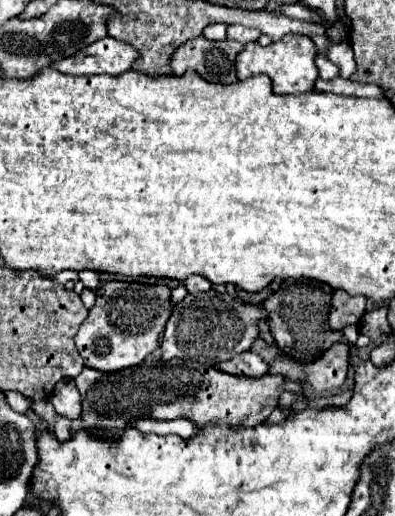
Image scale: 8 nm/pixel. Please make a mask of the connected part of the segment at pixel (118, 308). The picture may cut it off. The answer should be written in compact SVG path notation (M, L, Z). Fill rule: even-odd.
M110 281L100 287L96 305L90 309L86 321L80 325L74 343L84 359L86 367L102 373L120 371L126 367L140 365L158 343L160 333L172 313L170 289L166 285L142 285L126 281Z

